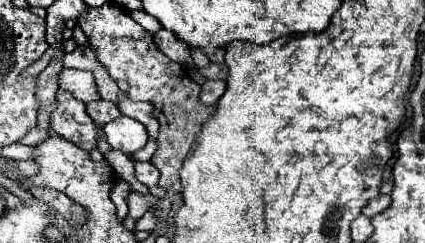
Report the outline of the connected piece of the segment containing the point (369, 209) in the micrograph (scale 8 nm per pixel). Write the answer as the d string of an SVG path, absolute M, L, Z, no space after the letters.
M375 196L375 198L371 198L371 200L363 206L363 214L369 216L369 218L373 218L375 214L383 212L389 204L391 204L391 198L389 198L389 196Z

